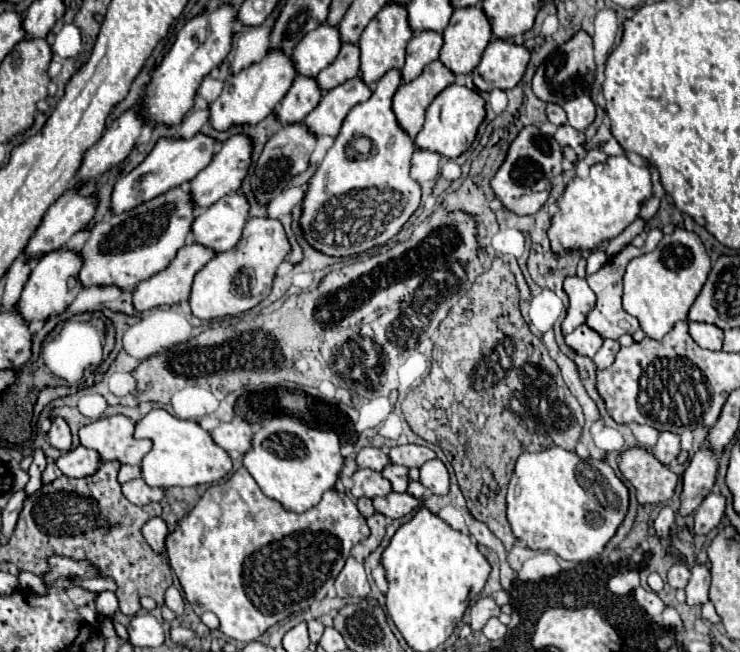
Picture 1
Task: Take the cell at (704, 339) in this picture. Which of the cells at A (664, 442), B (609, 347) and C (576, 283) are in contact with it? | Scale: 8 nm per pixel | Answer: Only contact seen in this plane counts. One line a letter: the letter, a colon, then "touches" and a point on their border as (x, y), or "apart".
A: apart
B: apart
C: apart

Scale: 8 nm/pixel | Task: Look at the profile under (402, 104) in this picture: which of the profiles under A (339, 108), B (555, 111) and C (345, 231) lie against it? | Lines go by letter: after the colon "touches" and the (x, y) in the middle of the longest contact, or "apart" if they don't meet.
A: apart
B: apart
C: touches (396, 117)

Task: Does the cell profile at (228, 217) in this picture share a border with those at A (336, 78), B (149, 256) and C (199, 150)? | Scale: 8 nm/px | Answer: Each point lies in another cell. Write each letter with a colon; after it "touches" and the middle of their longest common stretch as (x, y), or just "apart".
A: apart
B: touches (192, 223)
C: apart

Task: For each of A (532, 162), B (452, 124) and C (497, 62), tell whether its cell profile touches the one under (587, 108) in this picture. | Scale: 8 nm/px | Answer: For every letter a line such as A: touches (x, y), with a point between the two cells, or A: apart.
A: apart
B: apart
C: apart

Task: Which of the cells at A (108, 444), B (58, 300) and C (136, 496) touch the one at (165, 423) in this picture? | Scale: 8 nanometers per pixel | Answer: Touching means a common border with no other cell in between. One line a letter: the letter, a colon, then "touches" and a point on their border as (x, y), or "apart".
A: touches (142, 438)
B: apart
C: touches (147, 484)

